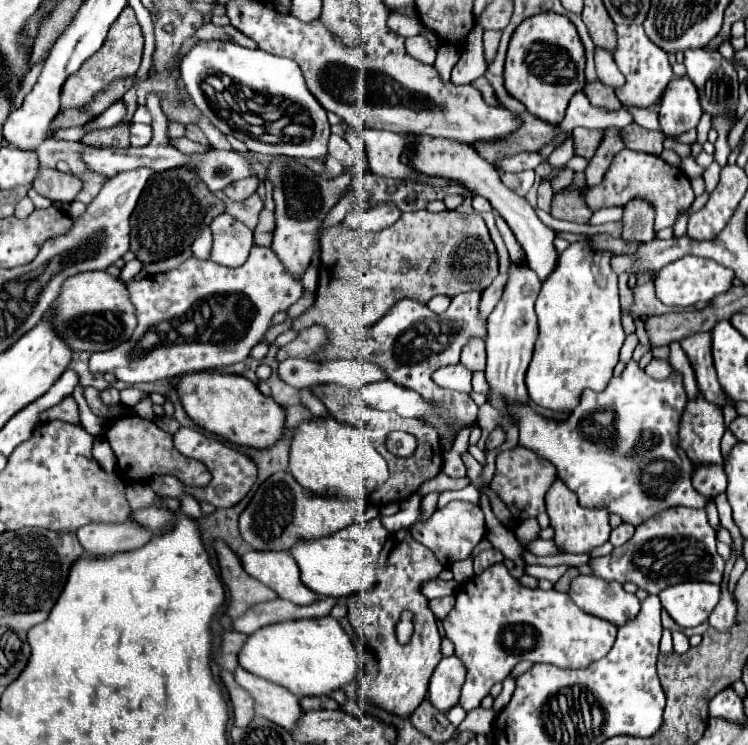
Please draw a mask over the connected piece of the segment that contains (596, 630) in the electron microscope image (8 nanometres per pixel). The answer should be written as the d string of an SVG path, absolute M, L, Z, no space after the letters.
M502 563L490 565L488 569L484 569L482 575L476 575L474 579L458 587L454 609L444 617L442 625L446 637L456 647L456 655L462 657L468 671L460 695L460 705L464 709L480 707L482 699L490 693L492 685L502 683L520 661L550 663L562 669L586 669L590 663L602 659L612 649L616 639L616 627L612 623L584 613L566 593L558 593L554 589L542 591L522 587L518 579L514 579L510 571L502 567Z

